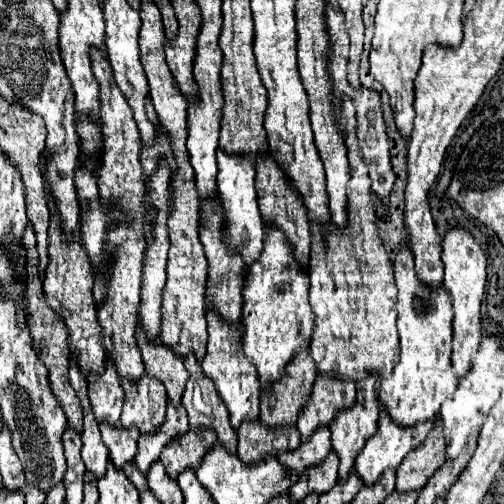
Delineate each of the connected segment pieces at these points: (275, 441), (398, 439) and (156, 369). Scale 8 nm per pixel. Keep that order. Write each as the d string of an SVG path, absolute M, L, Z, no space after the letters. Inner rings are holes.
M260 420L238 428L238 456L246 464L262 460L268 454L276 456L284 450L294 450L300 442L298 428L264 428Z
M380 412L378 430L364 444L354 466L364 484L374 484L386 468L400 466L404 456L420 446L430 430L432 422L418 424L416 428L396 428L396 424L388 420L388 414Z
M140 326L136 330L136 340L142 350L142 360L148 376L162 380L168 392L168 400L174 406L180 406L180 398L188 380L188 370L182 364L182 356L176 356L170 348L164 348L160 344L160 338L156 338L156 344L148 344L148 336L140 332Z

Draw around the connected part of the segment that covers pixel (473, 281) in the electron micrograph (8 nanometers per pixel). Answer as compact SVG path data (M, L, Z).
M450 228L442 240L442 262L444 262L444 286L452 294L454 308L454 352L452 364L456 368L458 378L462 378L478 352L478 344L482 338L480 330L480 304L484 298L486 286L486 256L474 236L464 228Z

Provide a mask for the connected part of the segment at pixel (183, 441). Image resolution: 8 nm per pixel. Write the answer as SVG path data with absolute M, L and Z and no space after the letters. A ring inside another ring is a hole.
M204 428L186 432L180 436L180 440L172 440L168 448L160 454L162 464L166 466L166 472L170 478L178 478L178 474L186 468L198 468L202 462L202 456L210 450L210 446L216 442L216 434L208 432Z

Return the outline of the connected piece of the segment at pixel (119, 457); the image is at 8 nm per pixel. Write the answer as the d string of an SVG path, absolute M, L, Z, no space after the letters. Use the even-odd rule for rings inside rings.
M100 424L100 432L116 468L122 468L126 462L134 460L136 440L140 436L136 428L112 428L112 424Z

